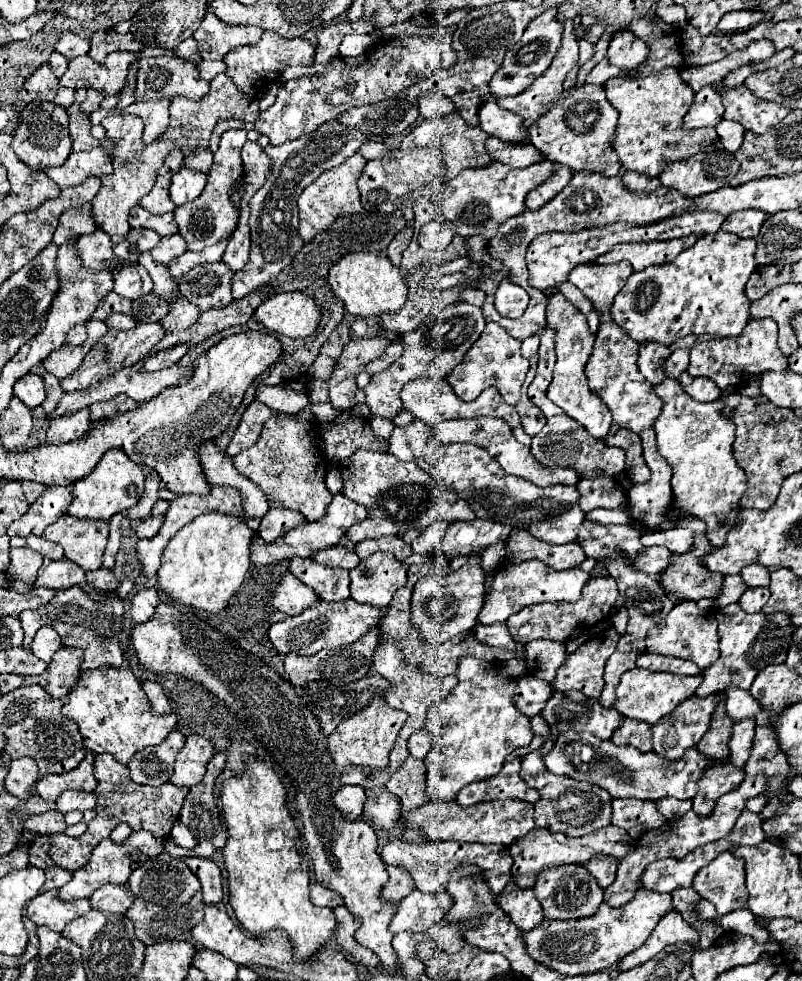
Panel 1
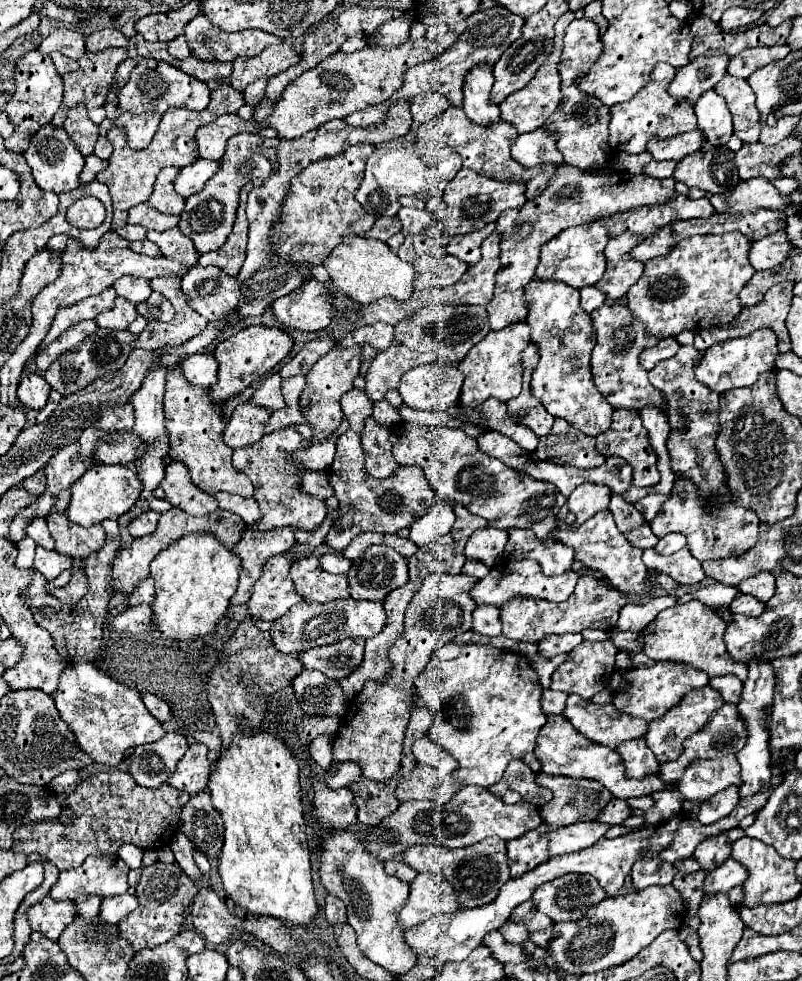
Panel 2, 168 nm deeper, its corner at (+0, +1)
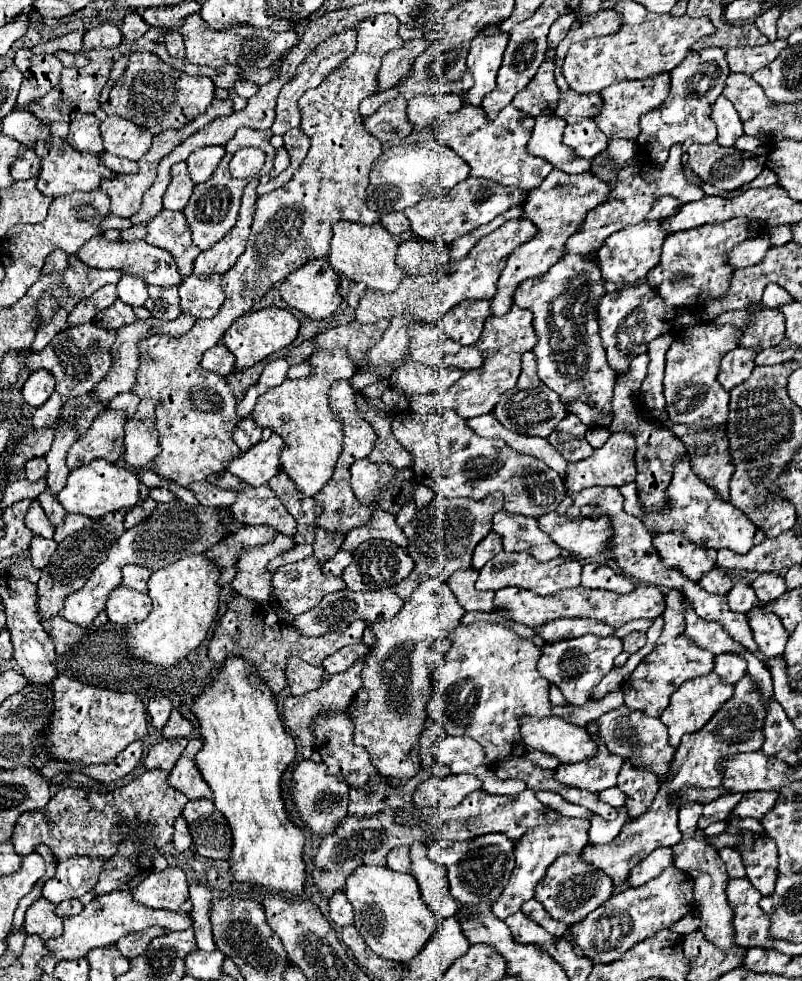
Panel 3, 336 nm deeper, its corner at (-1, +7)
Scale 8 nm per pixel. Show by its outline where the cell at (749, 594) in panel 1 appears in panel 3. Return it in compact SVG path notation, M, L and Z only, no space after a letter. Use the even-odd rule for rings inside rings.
M743 582L735 584L735 586L729 590L727 600L729 600L729 608L731 608L733 612L743 612L743 614L747 614L753 606L759 604L753 588L751 588L749 584L743 584Z

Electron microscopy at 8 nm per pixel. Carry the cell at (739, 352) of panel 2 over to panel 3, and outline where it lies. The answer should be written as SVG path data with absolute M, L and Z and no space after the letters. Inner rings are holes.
M733 348L733 352L727 352L719 366L719 384L725 390L731 390L733 386L745 382L751 376L751 370L755 368L755 356L759 352L755 348Z

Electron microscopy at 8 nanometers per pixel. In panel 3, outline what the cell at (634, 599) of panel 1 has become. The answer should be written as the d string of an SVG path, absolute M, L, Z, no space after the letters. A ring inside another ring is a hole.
M549 512L539 518L539 526L571 556L585 562L609 562L609 538L613 528L607 516L579 516L571 520L557 512Z

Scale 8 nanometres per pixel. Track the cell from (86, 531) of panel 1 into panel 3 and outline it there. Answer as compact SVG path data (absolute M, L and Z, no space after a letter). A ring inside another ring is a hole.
M67 514L65 520L61 522L61 528L55 530L55 542L61 542L65 540L69 534L73 532L79 532L83 528L91 528L95 524L95 520L87 518L87 516L81 516L81 514Z

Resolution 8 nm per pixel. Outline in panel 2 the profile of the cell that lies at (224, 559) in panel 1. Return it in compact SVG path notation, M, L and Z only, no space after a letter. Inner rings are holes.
M190 534L174 542L168 550L162 550L150 568L156 586L156 600L152 606L154 626L162 638L188 644L208 636L224 616L230 596L238 586L240 560L232 554L232 548L220 546L210 534Z

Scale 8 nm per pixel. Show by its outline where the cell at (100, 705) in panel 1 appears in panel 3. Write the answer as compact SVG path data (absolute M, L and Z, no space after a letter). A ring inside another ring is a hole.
M59 674L53 680L53 700L51 730L41 748L37 748L37 768L45 764L47 756L77 764L111 764L125 746L147 736L149 716L145 704L129 692L93 686L71 674Z

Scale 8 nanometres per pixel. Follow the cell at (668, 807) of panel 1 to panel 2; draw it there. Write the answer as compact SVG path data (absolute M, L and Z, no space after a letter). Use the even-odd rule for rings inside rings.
M640 796L640 798L630 798L628 806L632 810L640 810L640 812L648 812L652 808L652 798L650 796Z

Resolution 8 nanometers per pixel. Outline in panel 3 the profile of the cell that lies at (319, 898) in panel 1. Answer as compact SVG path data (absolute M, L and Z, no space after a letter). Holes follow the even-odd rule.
M335 892L329 900L329 916L337 926L353 924L353 908L343 892Z

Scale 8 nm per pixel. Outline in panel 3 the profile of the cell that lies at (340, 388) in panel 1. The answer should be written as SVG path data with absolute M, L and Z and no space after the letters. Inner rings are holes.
M345 350L315 352L309 358L309 364L311 376L285 380L281 386L271 388L257 400L251 416L261 428L269 426L285 440L287 448L283 448L281 452L281 468L293 478L293 482L305 496L315 496L319 488L331 478L343 446L341 420L329 408L327 392L333 382L351 378L357 368Z

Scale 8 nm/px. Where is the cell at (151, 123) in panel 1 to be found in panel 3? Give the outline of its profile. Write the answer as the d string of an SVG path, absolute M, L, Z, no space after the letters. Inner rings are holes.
M107 116L107 120L101 122L101 136L105 152L129 160L139 160L153 140L153 134L121 116Z

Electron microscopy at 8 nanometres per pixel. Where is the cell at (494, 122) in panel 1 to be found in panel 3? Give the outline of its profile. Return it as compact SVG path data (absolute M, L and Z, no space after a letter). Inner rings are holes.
M501 32L495 36L475 36L467 56L467 70L473 76L473 88L465 90L461 96L465 102L479 106L483 96L495 88L495 76L501 66L501 56L507 46L509 34Z

